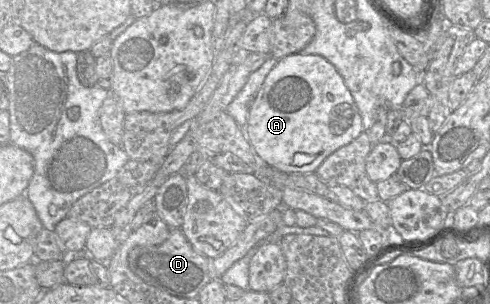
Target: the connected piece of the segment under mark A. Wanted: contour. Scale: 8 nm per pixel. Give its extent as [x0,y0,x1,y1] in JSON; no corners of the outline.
[244,53,363,173]

